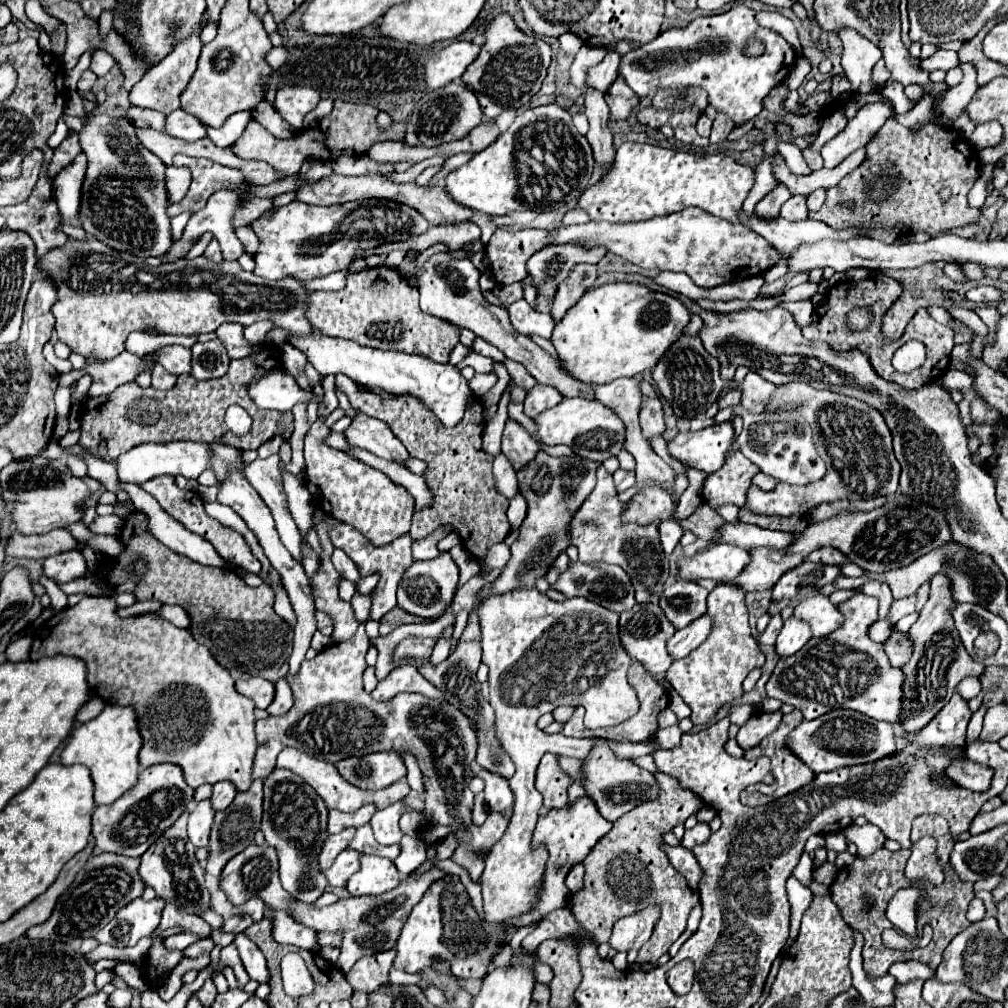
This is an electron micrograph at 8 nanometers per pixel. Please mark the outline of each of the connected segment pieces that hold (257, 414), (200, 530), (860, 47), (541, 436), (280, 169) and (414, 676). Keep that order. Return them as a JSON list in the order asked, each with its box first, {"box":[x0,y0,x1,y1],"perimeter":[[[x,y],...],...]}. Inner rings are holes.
[{"box":[79,346,279,462],"perimeter":[[[263,346],[263,352],[267,354],[265,362],[259,362],[257,354],[247,356],[245,360],[231,360],[229,372],[223,378],[217,380],[205,380],[199,382],[191,374],[181,374],[177,378],[177,384],[167,390],[153,390],[141,388],[137,382],[121,384],[115,388],[103,402],[101,396],[93,398],[89,396],[83,404],[83,414],[81,414],[81,440],[79,444],[95,454],[97,458],[111,462],[119,454],[127,452],[129,448],[135,448],[137,444],[143,442],[173,442],[173,440],[191,440],[191,442],[221,442],[227,446],[233,446],[237,450],[257,450],[261,444],[277,436],[277,412],[269,410],[259,410],[253,400],[249,400],[249,394],[245,392],[249,380],[253,376],[261,376],[261,372],[269,372],[277,368],[279,364],[279,350],[277,346]],[[231,404],[239,404],[241,408],[247,410],[247,414],[253,418],[251,432],[245,436],[235,436],[223,422],[225,410]],[[99,442],[107,444],[107,454],[99,454]]]},{"box":[141,476,261,574],"perimeter":[[[155,476],[153,480],[143,482],[141,488],[143,488],[145,492],[149,492],[149,494],[159,502],[159,506],[161,506],[169,516],[173,516],[177,522],[181,522],[187,530],[191,530],[193,534],[199,534],[201,538],[205,538],[207,542],[211,542],[213,548],[217,550],[217,554],[219,554],[223,560],[227,560],[227,562],[231,562],[231,564],[235,564],[237,568],[243,568],[243,570],[247,570],[247,572],[259,574],[261,564],[259,564],[259,560],[251,554],[251,550],[247,548],[243,536],[237,534],[235,530],[229,530],[227,526],[219,524],[219,522],[213,520],[211,516],[207,516],[207,512],[203,510],[203,502],[199,500],[199,494],[197,494],[197,492],[181,490],[181,488],[177,486],[177,482],[175,482],[173,476]]]},{"box":[839,30,881,94],"perimeter":[[[841,30],[839,38],[843,43],[841,66],[847,80],[853,84],[853,92],[869,94],[875,90],[871,70],[881,58],[881,50],[873,42],[863,38],[855,30]]]},{"box":[535,398,625,462],"perimeter":[[[565,398],[555,408],[541,412],[535,418],[535,424],[537,424],[537,432],[535,432],[537,442],[547,444],[547,446],[565,444],[577,456],[583,456],[595,462],[603,462],[611,456],[617,456],[623,450],[623,442],[625,442],[625,426],[599,400]]]},{"box":[231,120,319,178],"perimeter":[[[251,120],[245,128],[245,132],[241,134],[241,138],[231,144],[231,150],[237,158],[243,158],[243,160],[263,160],[267,162],[277,178],[285,178],[285,176],[293,176],[299,172],[301,164],[305,160],[317,160],[319,158],[319,142],[317,142],[317,126],[311,128],[311,130],[299,130],[293,138],[289,140],[279,140],[275,138],[273,134],[269,134],[265,128],[261,128],[261,124],[257,124],[255,120]]]},{"box":[371,664,443,702],"perimeter":[[[403,664],[403,666],[397,666],[395,670],[391,670],[389,676],[377,684],[377,688],[371,692],[371,696],[377,702],[387,702],[401,692],[419,692],[419,694],[433,696],[433,698],[443,698],[443,694],[437,692],[437,688],[433,688],[433,684],[429,680],[425,680],[419,674],[419,670],[411,664]]]}]

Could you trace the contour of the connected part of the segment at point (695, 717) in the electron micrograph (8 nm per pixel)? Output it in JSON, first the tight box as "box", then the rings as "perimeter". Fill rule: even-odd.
{"box":[665,586,765,724],"perimeter":[[[717,586],[707,598],[707,606],[709,606],[709,616],[713,620],[709,636],[687,658],[673,662],[665,674],[675,692],[693,710],[689,716],[693,724],[707,724],[721,706],[739,700],[743,694],[741,684],[745,676],[753,668],[761,668],[765,662],[765,656],[759,650],[759,644],[749,630],[745,592],[741,592],[741,588]]]}

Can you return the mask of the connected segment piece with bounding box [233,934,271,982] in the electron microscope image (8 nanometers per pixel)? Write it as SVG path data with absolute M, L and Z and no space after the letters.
M237 934L235 942L233 942L239 950L239 956L241 956L241 962L249 974L251 980L257 980L257 982L269 982L269 970L267 970L267 964L265 964L265 956L261 954L261 950L257 948L257 944L253 944L245 934Z

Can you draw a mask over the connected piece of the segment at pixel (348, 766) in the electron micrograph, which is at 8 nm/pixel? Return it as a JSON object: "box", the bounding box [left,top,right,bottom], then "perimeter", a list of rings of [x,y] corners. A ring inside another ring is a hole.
{"box":[337,750,407,790],"perimeter":[[[393,750],[373,752],[359,758],[345,758],[337,762],[337,770],[345,780],[363,790],[387,788],[389,784],[395,784],[407,774],[403,758]]]}

